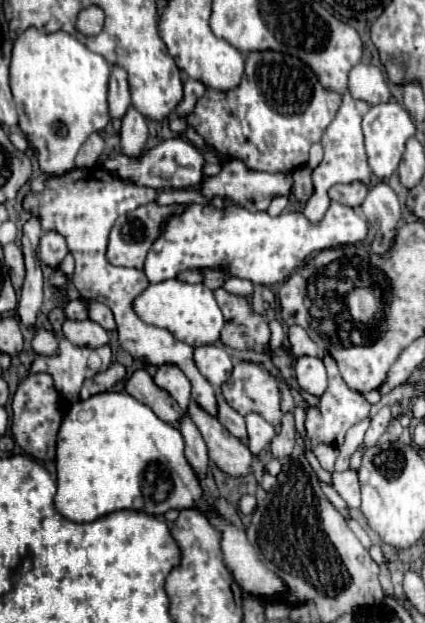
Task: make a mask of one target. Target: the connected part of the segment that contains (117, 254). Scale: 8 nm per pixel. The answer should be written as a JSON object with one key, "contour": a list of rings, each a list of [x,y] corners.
{"contour":[[[155,201],[149,205],[141,205],[135,211],[121,215],[115,225],[113,231],[109,235],[109,245],[107,245],[107,259],[113,265],[121,265],[121,267],[135,267],[135,269],[143,269],[143,261],[145,255],[149,251],[149,247],[153,245],[153,241],[159,237],[161,227],[165,223],[165,219],[173,213],[181,213],[183,205],[169,205],[169,207],[161,207]]]}

